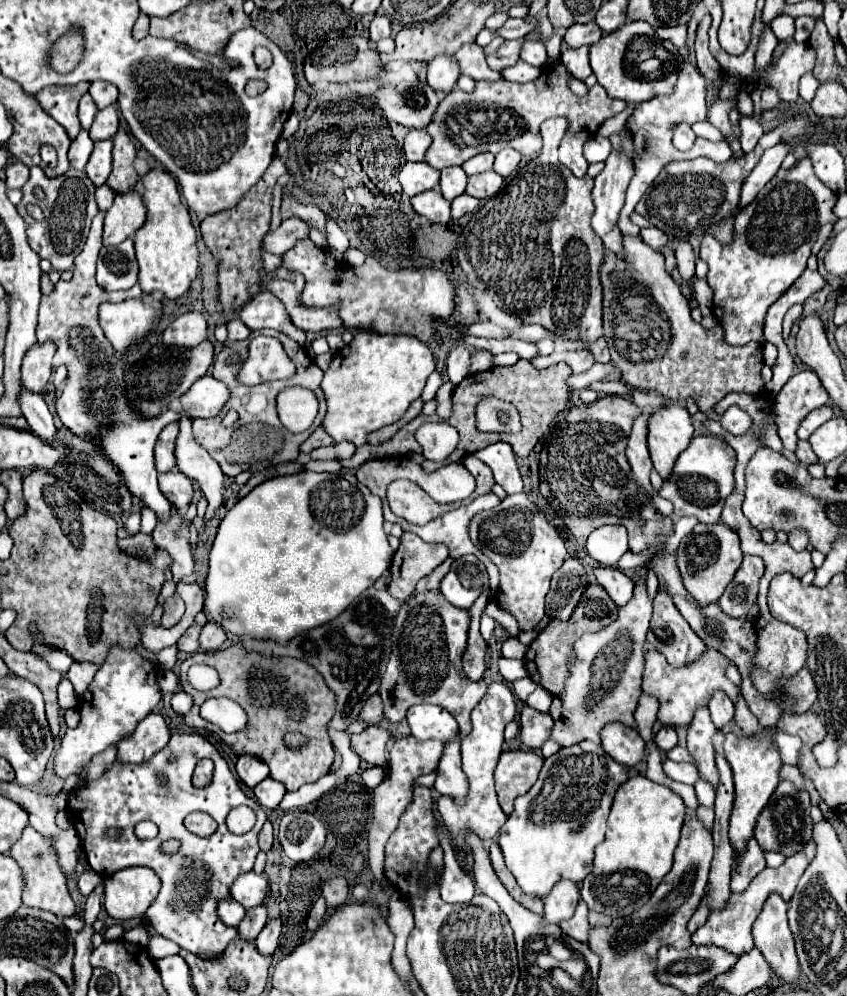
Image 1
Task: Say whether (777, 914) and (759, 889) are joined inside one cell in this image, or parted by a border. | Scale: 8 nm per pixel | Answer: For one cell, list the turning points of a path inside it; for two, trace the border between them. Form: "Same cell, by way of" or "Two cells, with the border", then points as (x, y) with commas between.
Two cells, with the border (754, 948), (752, 928), (757, 917), (761, 914), (763, 905), (769, 898), (769, 895), (771, 893), (778, 893), (788, 902)

